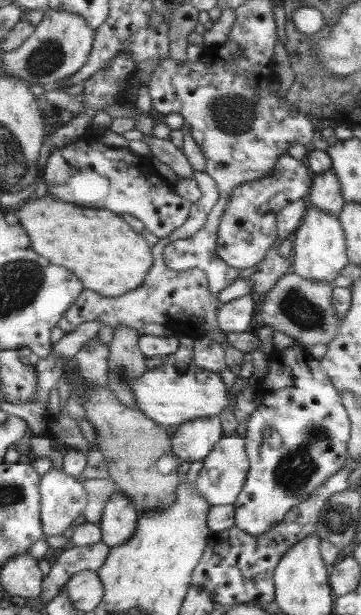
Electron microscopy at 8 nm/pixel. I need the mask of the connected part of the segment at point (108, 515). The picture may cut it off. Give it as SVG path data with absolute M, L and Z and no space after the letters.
M119 492L105 508L101 528L103 541L111 547L117 547L131 541L139 530L140 508L127 498L127 494Z

